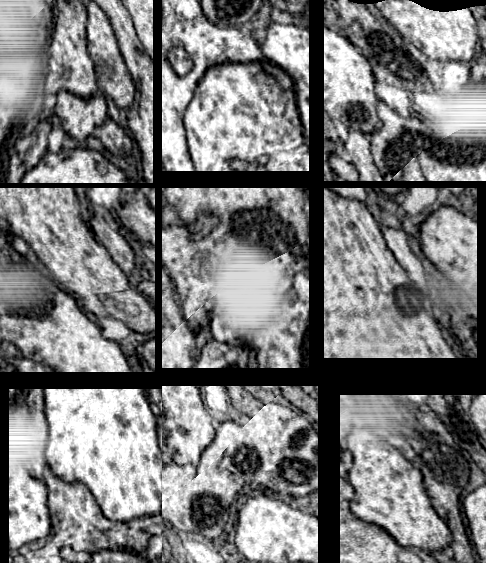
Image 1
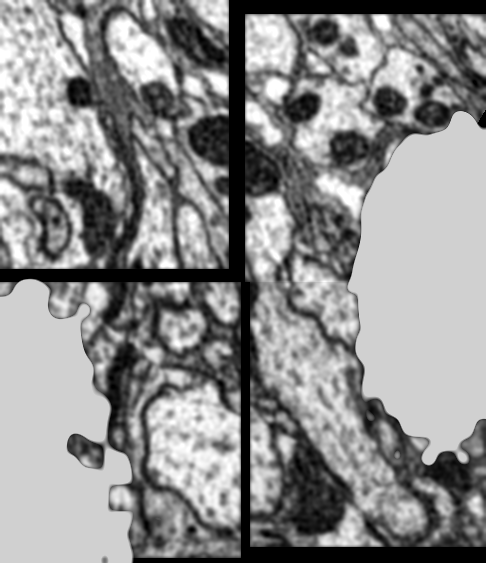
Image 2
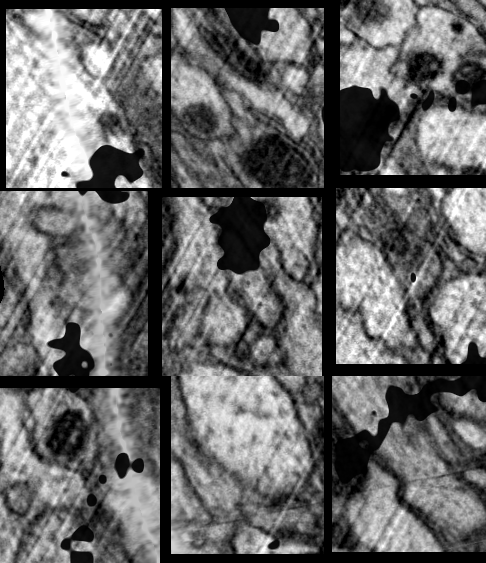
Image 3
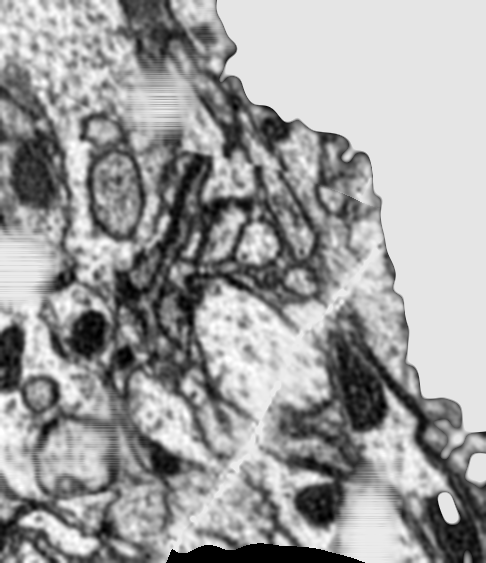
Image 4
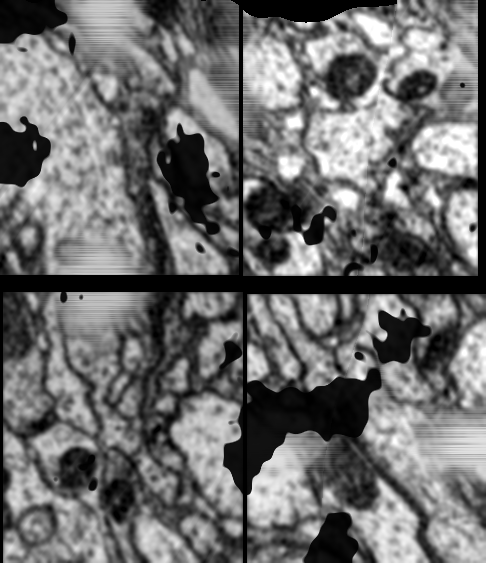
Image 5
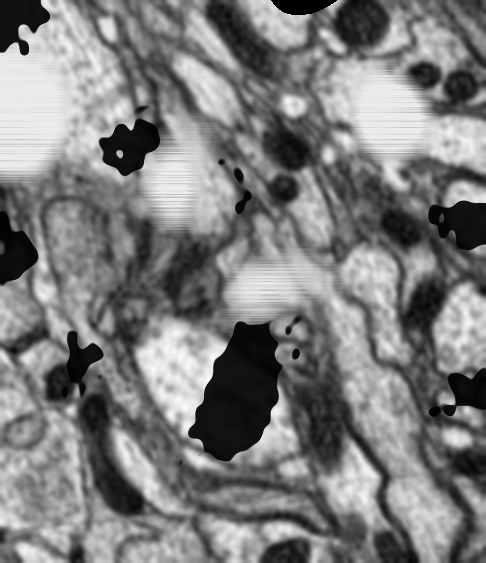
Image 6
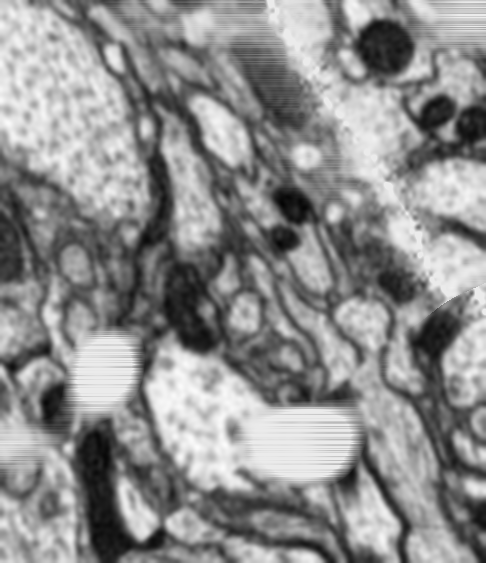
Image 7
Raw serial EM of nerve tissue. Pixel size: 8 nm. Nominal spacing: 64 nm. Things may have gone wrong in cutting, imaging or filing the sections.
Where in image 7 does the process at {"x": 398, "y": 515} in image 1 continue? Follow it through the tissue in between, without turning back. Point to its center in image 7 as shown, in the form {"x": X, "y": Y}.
{"x": 365, "y": 321}

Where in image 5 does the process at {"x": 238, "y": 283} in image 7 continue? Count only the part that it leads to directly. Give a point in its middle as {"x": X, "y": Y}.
{"x": 214, "y": 356}

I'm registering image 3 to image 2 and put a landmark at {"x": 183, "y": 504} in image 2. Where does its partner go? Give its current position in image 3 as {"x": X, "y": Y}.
{"x": 228, "y": 478}

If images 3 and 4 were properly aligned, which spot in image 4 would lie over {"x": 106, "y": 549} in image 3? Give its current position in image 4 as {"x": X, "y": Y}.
{"x": 119, "y": 451}

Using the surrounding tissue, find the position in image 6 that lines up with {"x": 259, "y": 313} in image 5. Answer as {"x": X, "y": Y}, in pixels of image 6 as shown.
{"x": 259, "y": 236}

